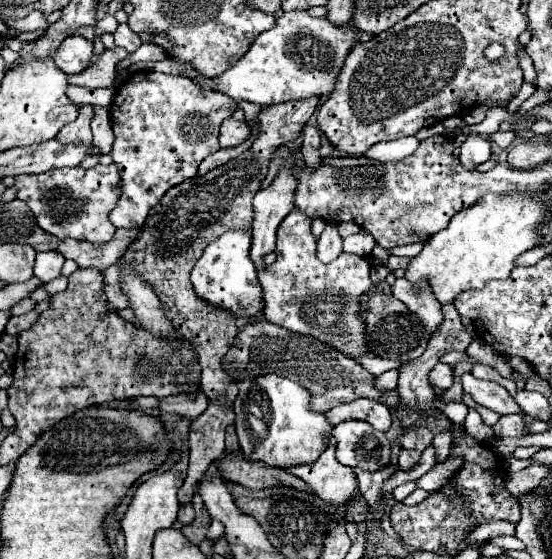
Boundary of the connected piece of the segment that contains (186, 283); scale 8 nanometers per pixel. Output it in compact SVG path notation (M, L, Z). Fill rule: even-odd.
M303 98L303 100L295 100L295 102L281 102L281 104L275 104L275 106L269 106L263 110L263 120L261 126L259 126L259 136L255 138L253 146L243 152L239 158L207 172L205 176L197 176L197 178L191 178L191 180L185 180L177 186L173 186L171 190L167 190L163 194L163 198L159 200L159 204L155 208L151 208L149 216L147 216L147 222L141 226L139 230L139 238L129 246L129 250L125 252L125 258L129 262L133 262L135 270L139 274L143 274L143 278L153 286L155 294L159 296L159 300L167 306L167 308L175 308L175 310L167 310L169 312L169 318L171 322L177 326L179 334L183 338L187 338L195 350L197 350L197 356L199 356L199 364L203 368L203 376L201 376L201 388L205 392L207 398L219 398L223 394L227 394L227 402L233 404L233 398L239 393L237 385L231 385L231 378L229 374L225 372L223 368L223 358L231 346L231 342L235 340L235 334L237 334L237 318L229 312L229 310L221 310L213 304L207 304L207 300L199 298L197 294L193 294L193 284L189 280L189 274L195 266L195 262L201 258L203 250L207 248L207 244L211 244L217 234L223 234L231 228L249 228L251 226L251 220L253 220L253 196L255 192L259 190L261 186L261 180L267 176L267 168L269 168L269 158L271 158L271 152L287 142L293 142L301 128L309 122L311 114L315 112L315 108L319 106L319 98Z

